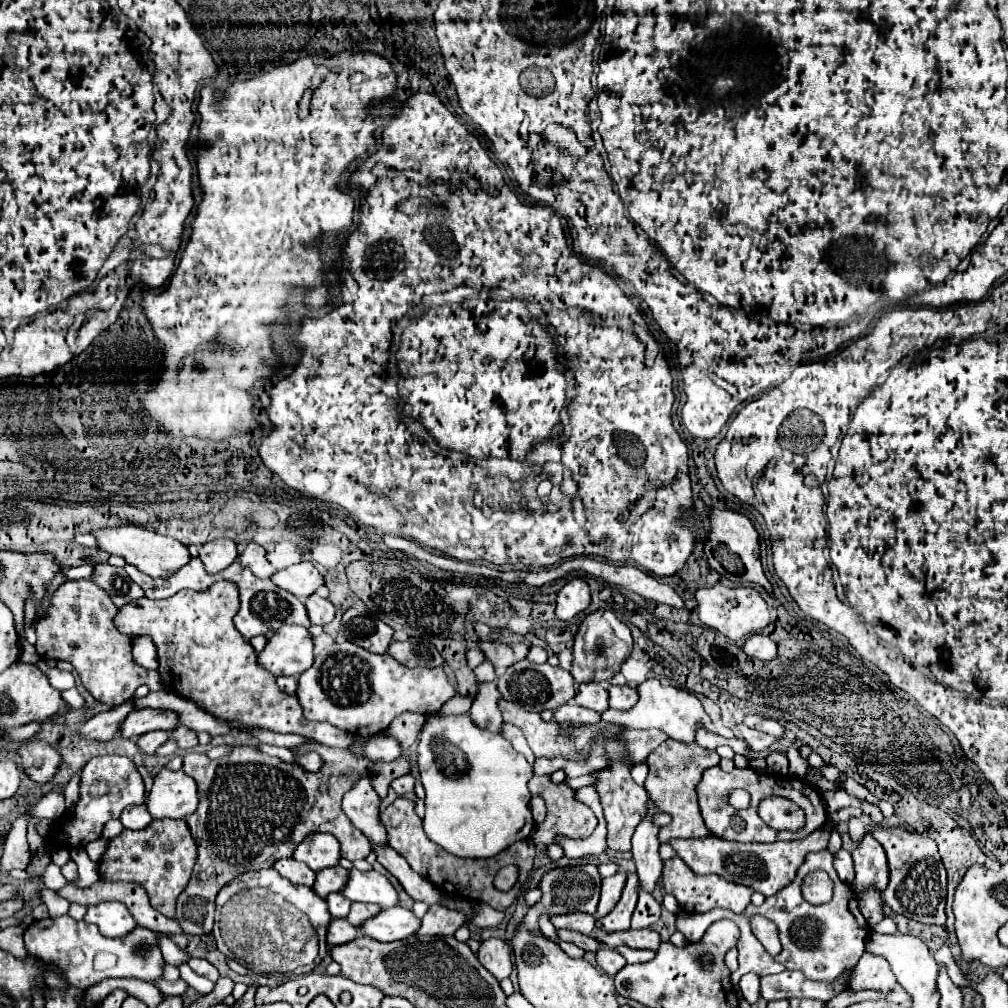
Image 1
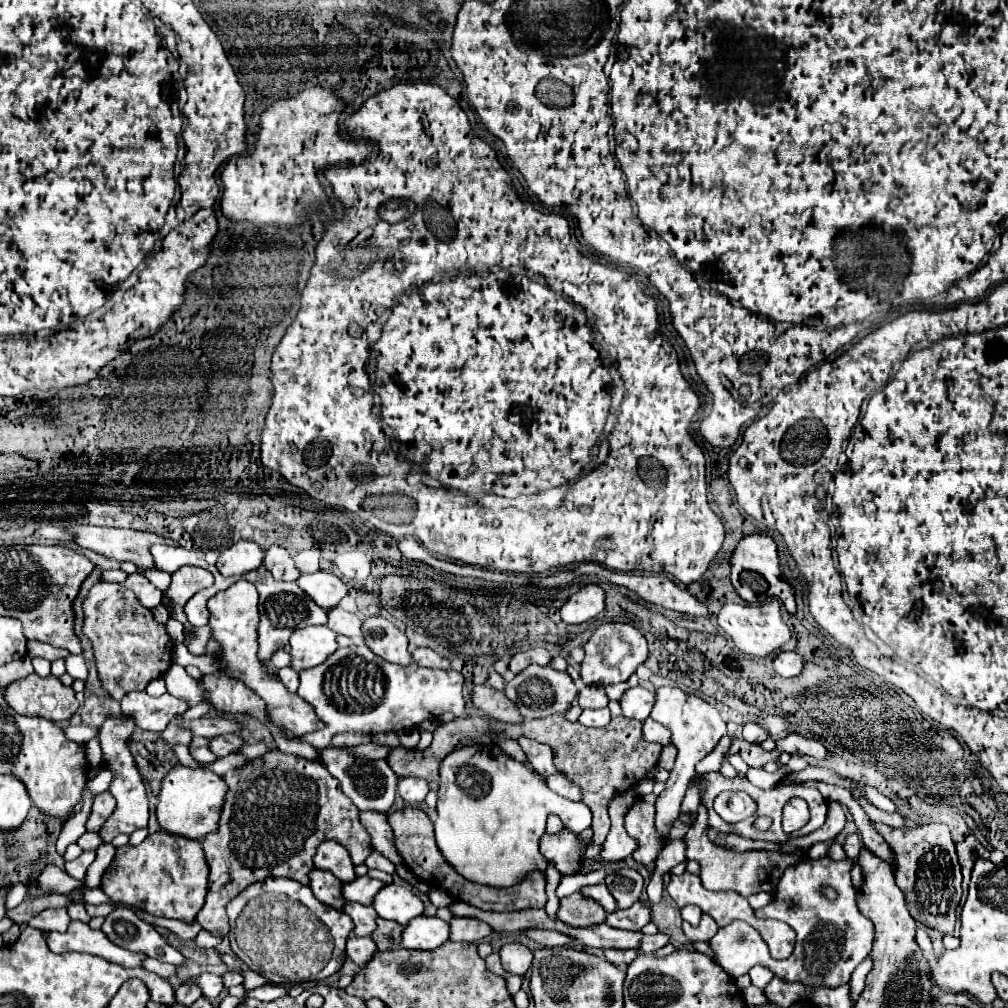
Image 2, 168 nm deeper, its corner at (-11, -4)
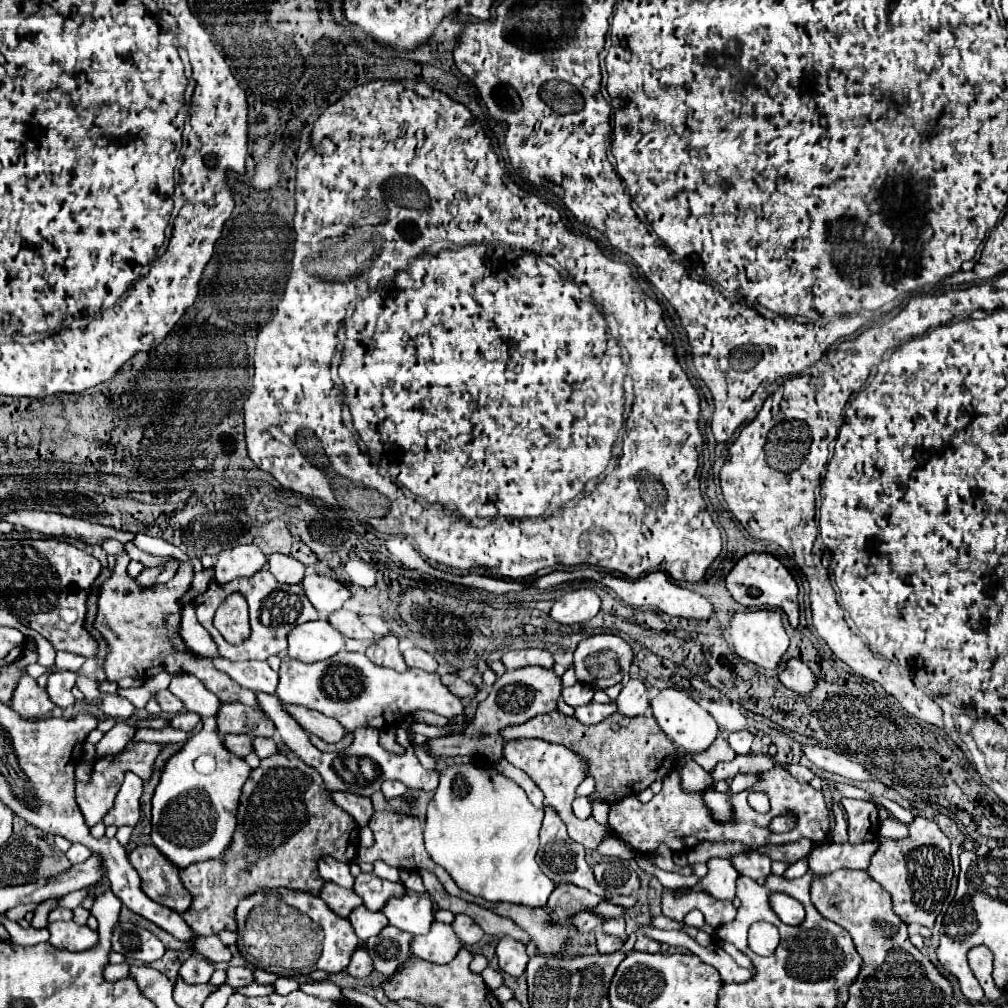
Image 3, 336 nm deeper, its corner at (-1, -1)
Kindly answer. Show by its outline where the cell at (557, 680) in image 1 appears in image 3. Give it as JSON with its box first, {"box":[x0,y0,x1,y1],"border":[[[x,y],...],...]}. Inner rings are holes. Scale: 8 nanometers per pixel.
{"box":[427,666,561,764],"border":[[[527,666],[521,670],[509,670],[493,684],[489,696],[479,702],[477,712],[471,724],[463,734],[433,738],[427,744],[427,752],[431,756],[471,756],[473,760],[495,764],[503,752],[503,736],[501,730],[507,726],[517,726],[531,720],[537,714],[557,710],[557,700],[561,696],[561,678],[555,676],[553,670],[541,666]],[[533,698],[533,700],[529,700]]]}

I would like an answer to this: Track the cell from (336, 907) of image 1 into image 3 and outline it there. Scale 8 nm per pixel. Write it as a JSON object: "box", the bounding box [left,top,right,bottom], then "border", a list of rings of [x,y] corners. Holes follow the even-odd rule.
{"box":[349,906,389,942],"border":[[[365,906],[357,908],[353,916],[349,916],[349,922],[361,942],[369,940],[371,936],[377,936],[377,932],[381,932],[381,928],[389,924],[383,912],[369,912]]]}

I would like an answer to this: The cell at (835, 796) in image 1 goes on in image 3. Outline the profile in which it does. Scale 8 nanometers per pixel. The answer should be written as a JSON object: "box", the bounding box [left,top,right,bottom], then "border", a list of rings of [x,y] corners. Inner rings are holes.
{"box":[867,818,953,928],"border":[[[915,818],[909,826],[909,838],[889,840],[883,838],[879,850],[873,854],[867,874],[889,892],[895,914],[905,924],[921,924],[933,928],[937,914],[953,884],[953,864],[949,856],[949,838],[939,826],[927,818]]]}

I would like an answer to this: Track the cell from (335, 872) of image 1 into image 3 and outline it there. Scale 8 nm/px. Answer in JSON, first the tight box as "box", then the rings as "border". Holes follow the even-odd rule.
{"box":[355,874,407,912],"border":[[[359,874],[355,878],[355,892],[363,898],[371,912],[379,912],[385,906],[385,900],[391,896],[405,896],[407,888],[403,882],[389,882],[375,874]]]}

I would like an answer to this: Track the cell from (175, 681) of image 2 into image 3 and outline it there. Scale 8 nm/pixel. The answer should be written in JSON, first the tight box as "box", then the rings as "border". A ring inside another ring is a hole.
{"box":[151,674,251,870],"border":[[[179,674],[173,676],[169,690],[179,696],[185,704],[185,710],[193,710],[201,714],[203,720],[203,730],[195,736],[191,736],[187,740],[187,744],[175,754],[171,756],[171,760],[165,764],[165,770],[161,774],[161,782],[155,790],[153,796],[153,830],[151,830],[151,844],[161,848],[161,854],[179,870],[183,870],[189,864],[197,864],[201,860],[223,860],[225,852],[229,850],[229,844],[233,842],[233,828],[237,826],[237,800],[241,798],[241,788],[245,784],[245,780],[249,778],[251,766],[235,756],[233,752],[229,752],[223,746],[223,738],[217,732],[217,724],[215,724],[215,712],[221,706],[221,702],[217,700],[217,696],[213,692],[209,692],[201,680],[197,680],[195,676],[187,676],[187,674]]]}

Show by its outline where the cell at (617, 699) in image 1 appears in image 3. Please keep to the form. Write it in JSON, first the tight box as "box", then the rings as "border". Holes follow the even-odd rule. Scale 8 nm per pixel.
{"box":[617,680,651,716],"border":[[[629,680],[617,698],[617,706],[619,706],[619,712],[625,716],[645,714],[651,706],[646,684],[641,680]]]}

